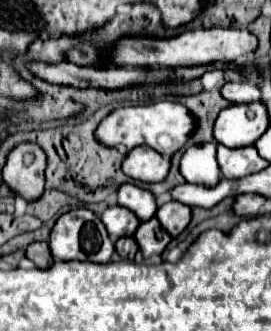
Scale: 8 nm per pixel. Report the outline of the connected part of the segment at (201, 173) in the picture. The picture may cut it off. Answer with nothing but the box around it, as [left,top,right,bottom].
[181,144,221,186]

